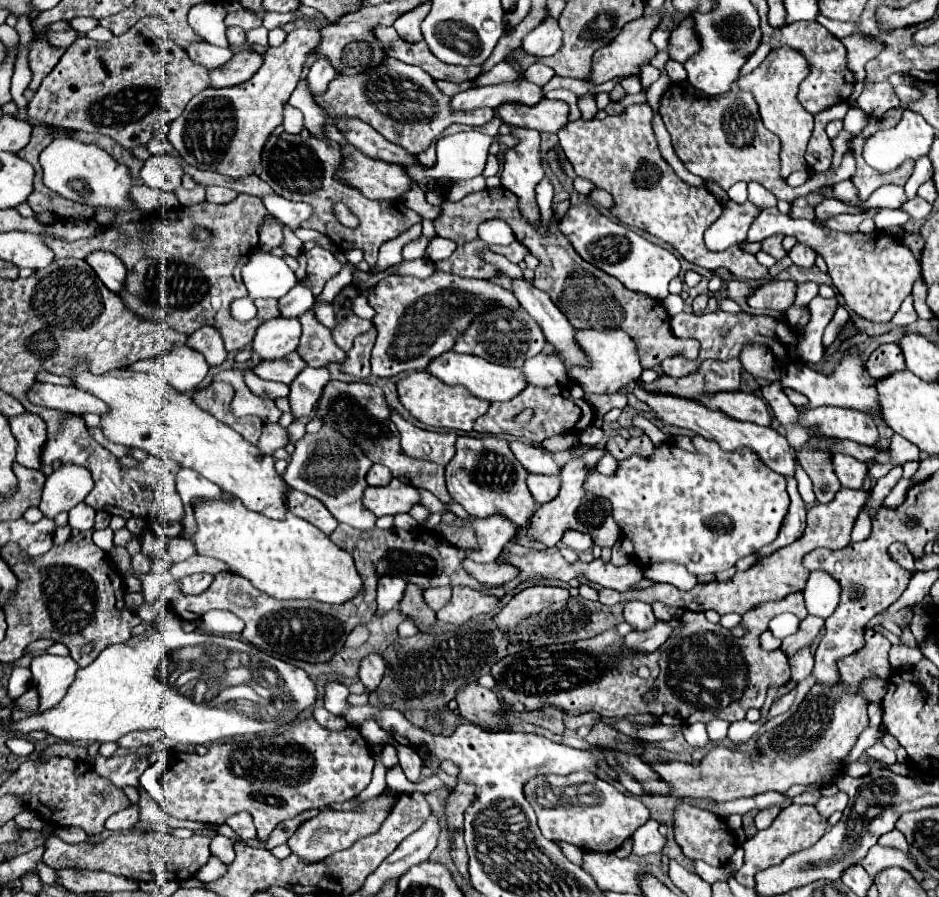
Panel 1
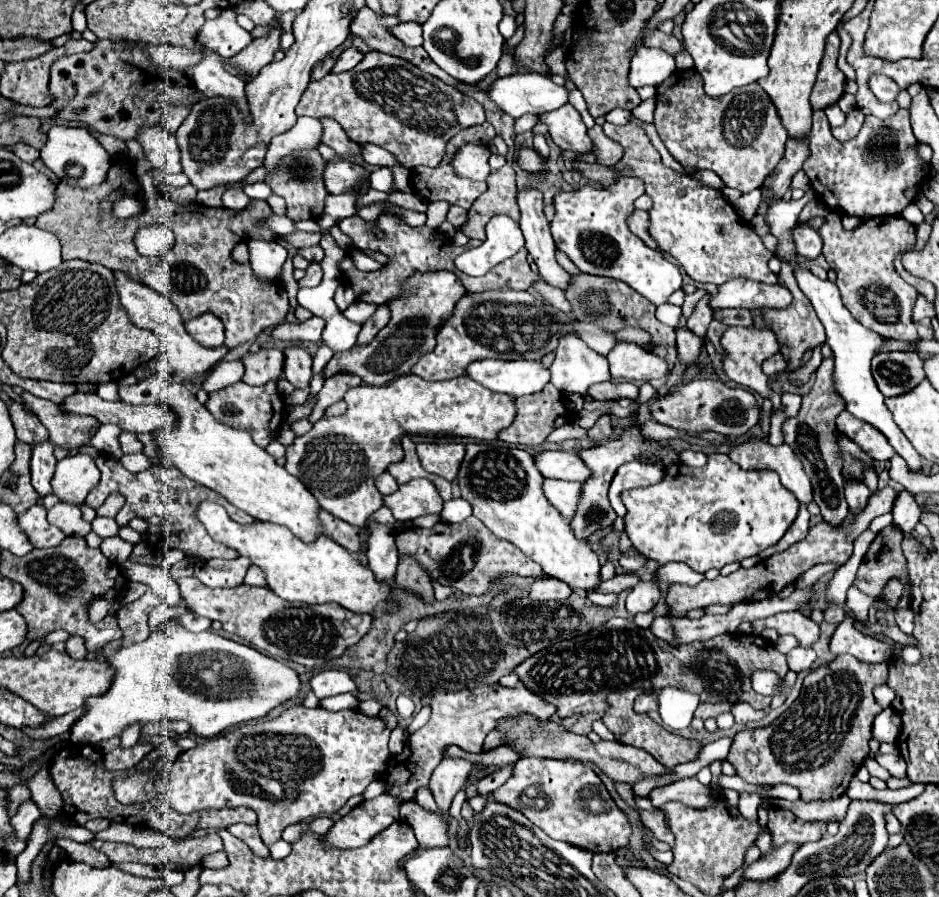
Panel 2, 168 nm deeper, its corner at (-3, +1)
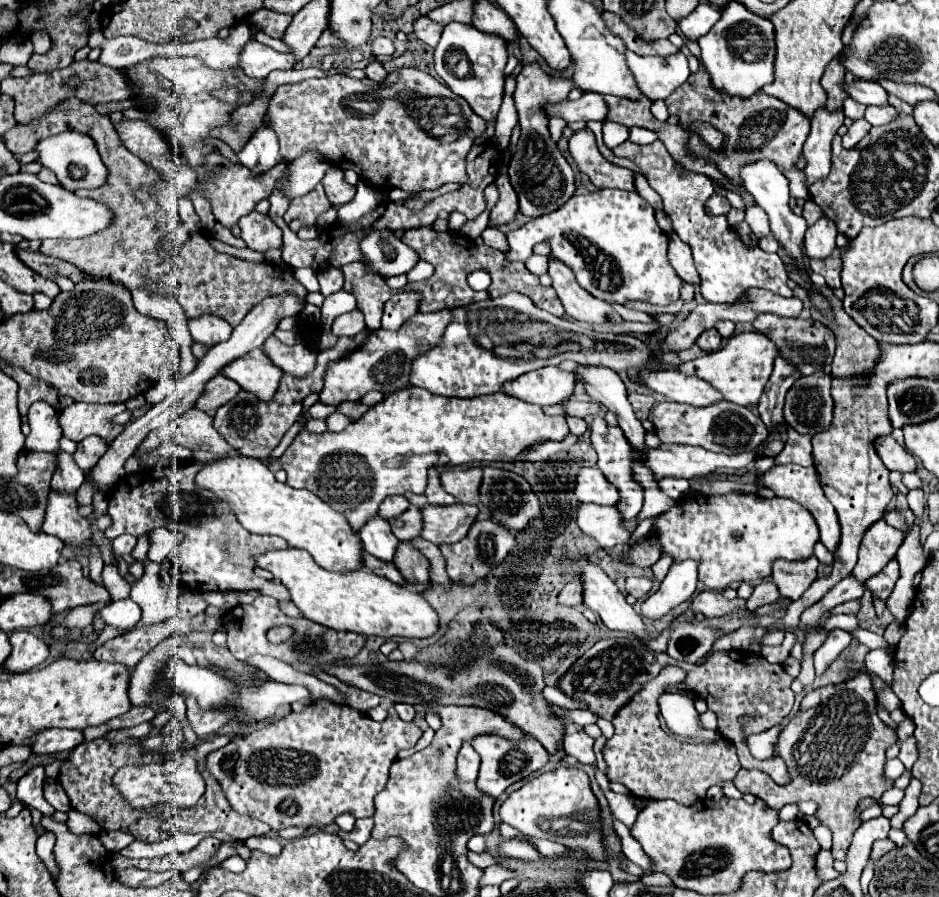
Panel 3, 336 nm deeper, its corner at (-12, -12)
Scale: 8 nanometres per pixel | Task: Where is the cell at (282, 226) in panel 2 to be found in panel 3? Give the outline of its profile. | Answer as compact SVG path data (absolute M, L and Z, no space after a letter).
M252 211L250 215L240 219L238 227L242 231L242 239L254 251L264 253L270 247L282 247L282 231L272 223L268 215Z

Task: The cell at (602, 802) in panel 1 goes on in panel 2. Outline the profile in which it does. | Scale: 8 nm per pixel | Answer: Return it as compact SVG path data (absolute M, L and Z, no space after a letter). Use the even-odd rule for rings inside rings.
M521 758L515 764L513 776L493 792L495 800L521 810L535 826L545 830L551 838L569 842L589 852L617 852L629 844L631 822L629 816L613 802L601 778L589 764L573 760L549 758ZM527 802L547 802L545 808L529 808ZM583 802L593 802L593 808L609 808L609 812L589 812Z

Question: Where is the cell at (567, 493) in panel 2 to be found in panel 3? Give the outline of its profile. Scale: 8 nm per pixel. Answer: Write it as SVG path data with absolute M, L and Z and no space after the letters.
M582 503L576 511L576 523L582 529L582 535L596 539L604 549L630 545L632 531L626 529L622 513L616 507Z

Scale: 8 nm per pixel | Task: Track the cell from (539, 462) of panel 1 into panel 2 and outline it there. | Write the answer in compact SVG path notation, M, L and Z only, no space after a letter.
M561 450L535 452L533 460L535 460L535 466L539 468L539 472L543 474L543 478L583 482L591 474L577 454L567 454Z

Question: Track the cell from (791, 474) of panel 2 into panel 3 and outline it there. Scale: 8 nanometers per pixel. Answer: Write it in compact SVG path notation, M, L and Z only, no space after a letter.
M790 463L790 465L776 465L770 471L766 471L760 481L766 483L766 487L770 487L778 497L792 499L792 501L800 503L802 507L806 507L814 515L814 519L816 519L816 523L820 527L820 541L826 545L826 549L830 553L834 553L838 549L838 543L840 543L840 523L838 523L838 517L836 517L836 511L834 511L832 503L826 499L820 483L818 483L818 473L816 473L814 467L800 467L800 465L794 465L794 463Z

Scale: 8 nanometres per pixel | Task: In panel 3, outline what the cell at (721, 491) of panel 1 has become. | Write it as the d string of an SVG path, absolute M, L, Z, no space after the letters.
M726 493L720 497L702 497L702 495L688 497L680 501L680 505L672 507L668 513L656 517L652 535L660 541L662 553L672 555L674 561L684 561L684 559L700 561L700 569L698 569L700 581L712 591L720 591L734 581L758 581L770 577L774 559L804 561L812 557L814 545L820 539L814 517L798 503L780 497L758 499L756 495L746 495L746 493Z

